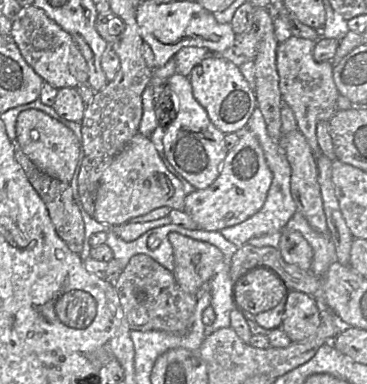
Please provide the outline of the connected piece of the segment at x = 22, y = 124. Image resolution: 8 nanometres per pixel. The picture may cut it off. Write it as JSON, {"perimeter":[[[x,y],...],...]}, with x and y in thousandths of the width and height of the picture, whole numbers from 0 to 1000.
{"perimeter":[[[71,284],[49,299],[44,315],[44,367],[106,443],[177,477],[196,469],[215,422],[218,375],[180,326],[109,286]]]}

